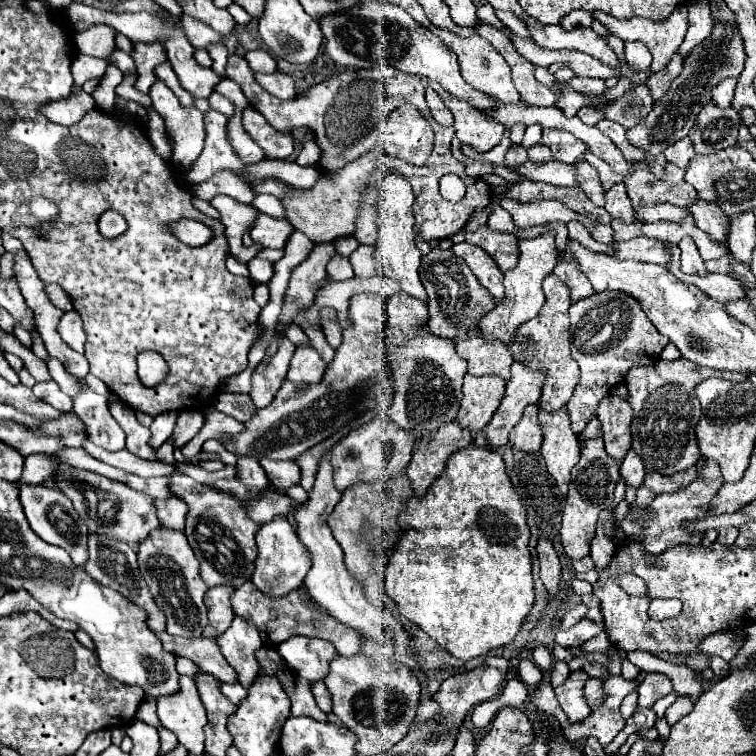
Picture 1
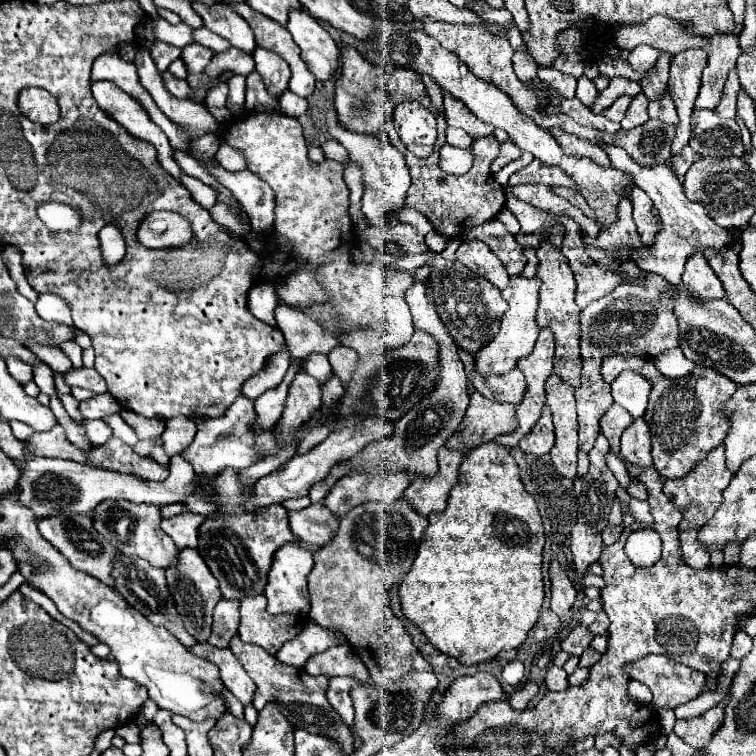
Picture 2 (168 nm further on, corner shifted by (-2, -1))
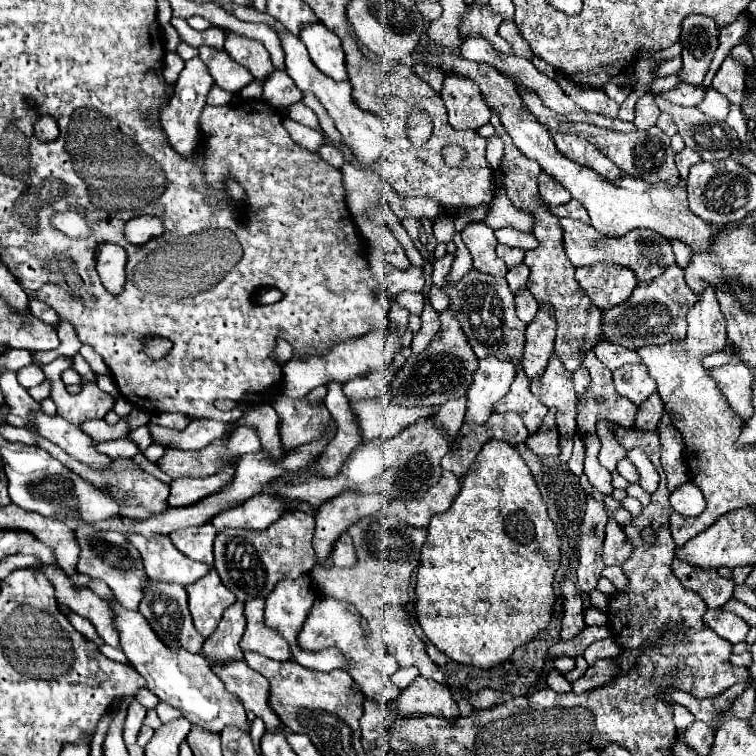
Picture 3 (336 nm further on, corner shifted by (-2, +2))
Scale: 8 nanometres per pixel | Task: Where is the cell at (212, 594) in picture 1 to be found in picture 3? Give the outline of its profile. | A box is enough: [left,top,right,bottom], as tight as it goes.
[203,601,245,661]

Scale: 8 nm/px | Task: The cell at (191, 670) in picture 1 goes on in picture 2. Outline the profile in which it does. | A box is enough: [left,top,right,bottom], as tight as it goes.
[223,690,245,720]

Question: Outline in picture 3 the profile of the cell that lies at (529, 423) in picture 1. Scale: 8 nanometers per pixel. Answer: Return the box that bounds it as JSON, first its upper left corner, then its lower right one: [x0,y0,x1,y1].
[525,409,559,455]

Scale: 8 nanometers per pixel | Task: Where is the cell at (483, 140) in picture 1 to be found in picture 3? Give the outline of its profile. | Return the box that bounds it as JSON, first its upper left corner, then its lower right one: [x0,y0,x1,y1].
[441,73,491,129]

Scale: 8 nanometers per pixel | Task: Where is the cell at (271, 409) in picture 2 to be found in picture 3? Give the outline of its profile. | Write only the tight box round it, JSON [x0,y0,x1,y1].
[229,425,261,457]

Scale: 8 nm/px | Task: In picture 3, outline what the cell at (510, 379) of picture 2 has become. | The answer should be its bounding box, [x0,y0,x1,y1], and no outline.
[495,373,547,433]

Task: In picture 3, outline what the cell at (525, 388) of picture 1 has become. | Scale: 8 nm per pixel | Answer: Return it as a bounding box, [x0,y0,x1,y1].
[521,305,555,381]

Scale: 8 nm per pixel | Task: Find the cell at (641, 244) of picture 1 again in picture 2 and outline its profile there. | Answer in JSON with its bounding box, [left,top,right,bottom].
[603,146,735,284]

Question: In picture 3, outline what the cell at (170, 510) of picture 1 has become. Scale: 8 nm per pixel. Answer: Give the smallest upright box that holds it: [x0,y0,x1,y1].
[169,523,217,565]

